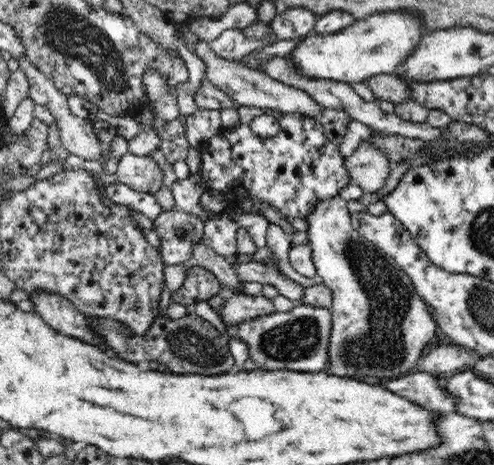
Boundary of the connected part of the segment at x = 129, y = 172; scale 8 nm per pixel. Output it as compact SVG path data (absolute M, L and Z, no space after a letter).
M130 152L120 157L118 170L116 170L117 182L125 184L136 192L154 194L163 186L163 175L156 161L146 156L136 156Z

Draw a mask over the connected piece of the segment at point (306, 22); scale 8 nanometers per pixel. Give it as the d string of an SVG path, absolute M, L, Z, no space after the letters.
M288 7L271 20L271 36L279 40L302 40L311 34L318 20L318 15L304 7Z

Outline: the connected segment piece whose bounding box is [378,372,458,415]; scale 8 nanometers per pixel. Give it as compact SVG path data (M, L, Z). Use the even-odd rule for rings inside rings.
M426 373L405 374L400 378L378 382L378 384L435 414L457 413L456 399L446 393L446 388L439 382L439 376Z

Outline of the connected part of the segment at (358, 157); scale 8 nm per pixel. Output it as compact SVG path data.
M362 140L347 160L349 177L366 193L380 190L394 165L368 140Z

